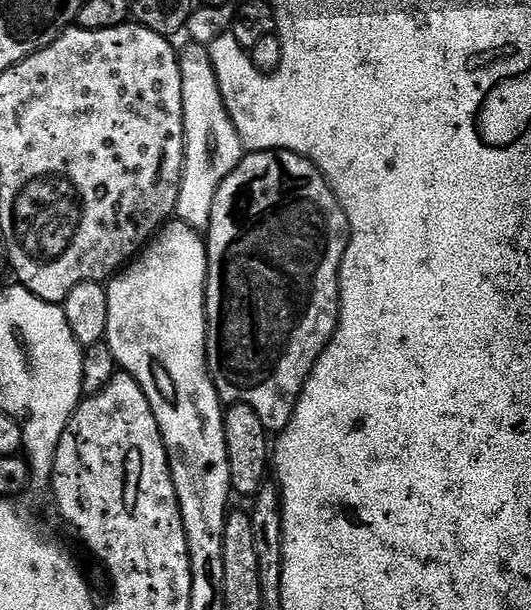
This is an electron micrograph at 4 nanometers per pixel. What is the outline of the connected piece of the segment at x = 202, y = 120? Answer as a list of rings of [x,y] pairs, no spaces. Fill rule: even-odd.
[[[186,45],[179,53],[182,74],[184,130],[184,179],[181,180],[175,217],[199,232],[207,231],[212,217],[214,198],[221,183],[240,164],[244,147],[233,122],[225,110],[217,76],[203,45]]]

